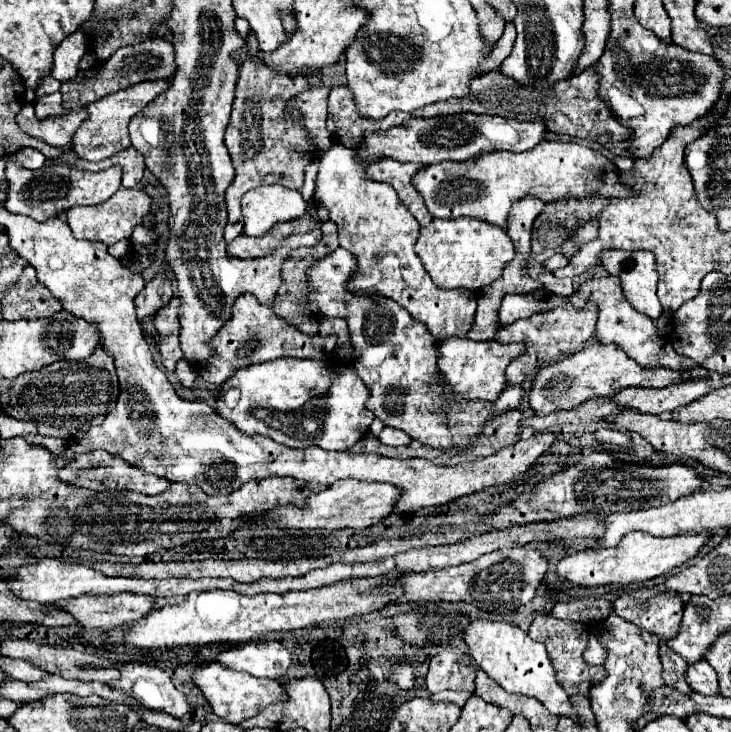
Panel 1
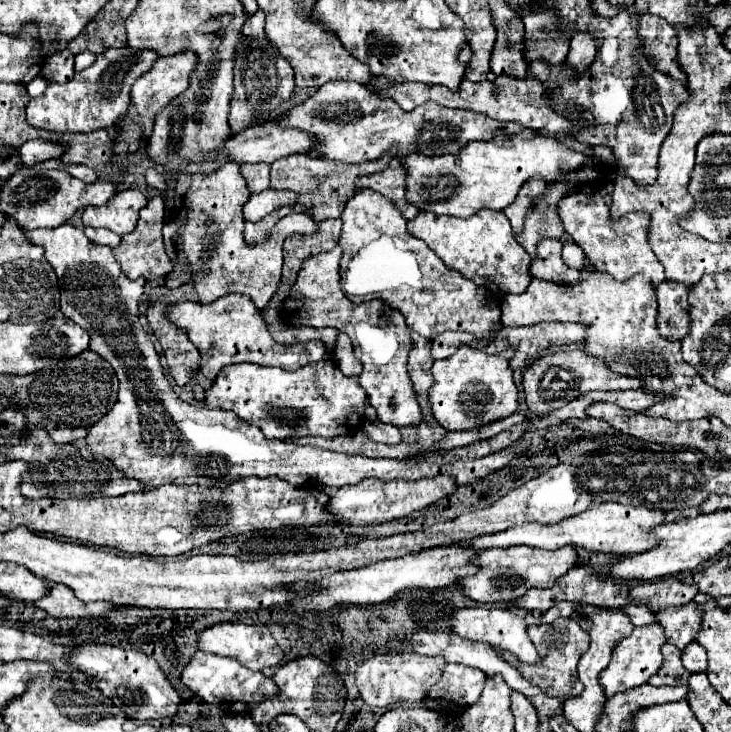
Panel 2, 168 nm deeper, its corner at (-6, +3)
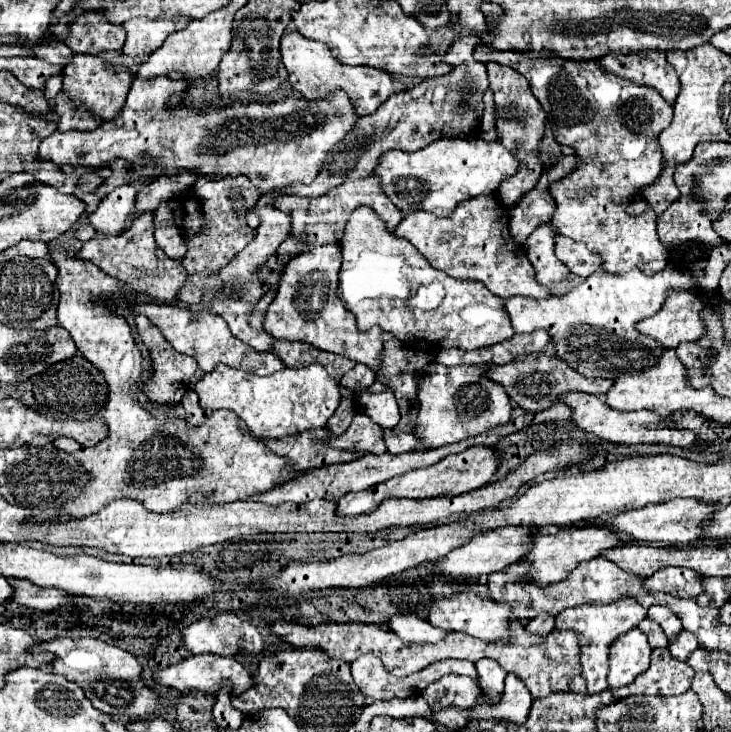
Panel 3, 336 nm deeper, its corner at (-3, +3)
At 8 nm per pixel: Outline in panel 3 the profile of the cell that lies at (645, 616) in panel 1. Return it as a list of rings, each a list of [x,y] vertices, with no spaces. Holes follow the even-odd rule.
[[[666,567],[644,579],[644,587],[654,593],[670,593],[674,597],[698,597],[704,589],[700,583],[702,575],[686,567]]]

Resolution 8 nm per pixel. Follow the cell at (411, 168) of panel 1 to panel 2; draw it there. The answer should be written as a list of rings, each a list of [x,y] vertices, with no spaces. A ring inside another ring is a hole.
[[[389,167],[381,173],[375,173],[375,175],[365,175],[365,177],[359,177],[355,181],[355,189],[361,191],[361,189],[373,189],[377,193],[381,193],[383,197],[387,197],[399,211],[405,219],[413,219],[417,217],[417,207],[409,205],[405,201],[405,169],[403,167]]]

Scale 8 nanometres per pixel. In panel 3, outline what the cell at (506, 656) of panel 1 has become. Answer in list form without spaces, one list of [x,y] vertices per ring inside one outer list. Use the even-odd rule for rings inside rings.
[[[472,591],[456,593],[450,599],[436,599],[428,613],[428,621],[444,631],[462,631],[482,641],[506,641],[510,637],[510,605],[482,599]]]

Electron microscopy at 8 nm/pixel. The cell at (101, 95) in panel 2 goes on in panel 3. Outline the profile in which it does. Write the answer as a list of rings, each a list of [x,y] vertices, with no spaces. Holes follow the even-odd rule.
[[[74,55],[72,63],[64,67],[62,93],[72,101],[80,101],[88,113],[100,117],[100,121],[112,121],[118,113],[122,113],[122,105],[126,103],[126,91],[120,91],[118,83],[118,65],[106,63],[100,55]]]

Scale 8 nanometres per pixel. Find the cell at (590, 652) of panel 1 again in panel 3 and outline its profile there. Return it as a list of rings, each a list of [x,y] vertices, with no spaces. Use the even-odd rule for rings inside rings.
[[[630,597],[618,599],[614,603],[608,603],[608,605],[586,603],[586,605],[570,607],[570,609],[556,615],[556,629],[572,629],[572,631],[580,633],[580,663],[582,663],[582,677],[588,683],[588,693],[598,693],[598,691],[604,691],[608,687],[608,683],[606,683],[608,647],[620,635],[638,627],[638,623],[644,617],[646,617],[646,609]]]

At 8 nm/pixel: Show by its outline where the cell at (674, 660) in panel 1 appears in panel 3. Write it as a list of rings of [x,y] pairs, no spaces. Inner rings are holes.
[[[654,649],[650,669],[638,675],[630,685],[620,689],[610,689],[614,697],[630,695],[682,695],[690,689],[694,669],[684,661],[674,661],[670,651]]]

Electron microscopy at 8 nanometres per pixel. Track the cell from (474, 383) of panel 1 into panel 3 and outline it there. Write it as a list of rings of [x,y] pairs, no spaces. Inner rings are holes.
[[[428,363],[420,369],[418,383],[418,423],[414,435],[420,437],[420,449],[434,449],[450,443],[464,441],[480,435],[498,425],[506,425],[512,417],[510,397],[504,387],[486,377],[492,365],[458,365],[446,367],[440,363]]]

